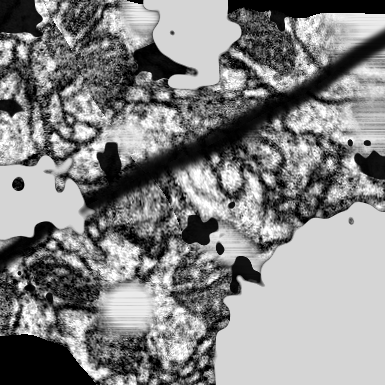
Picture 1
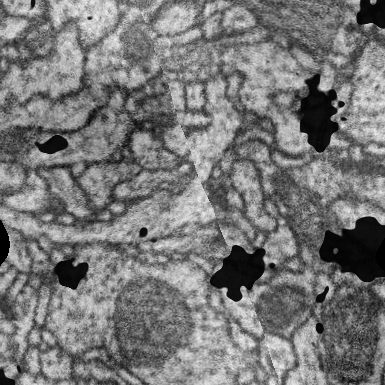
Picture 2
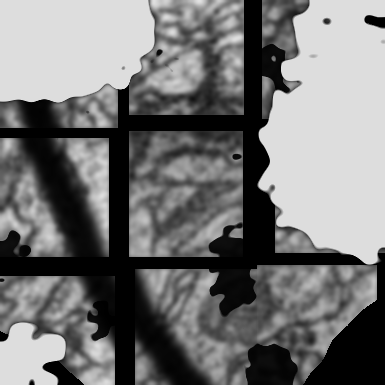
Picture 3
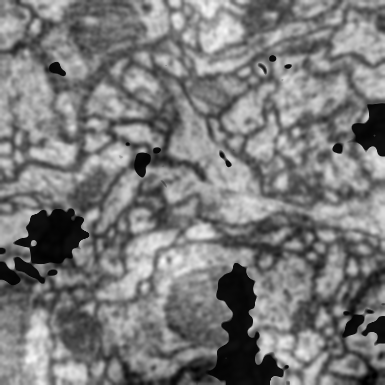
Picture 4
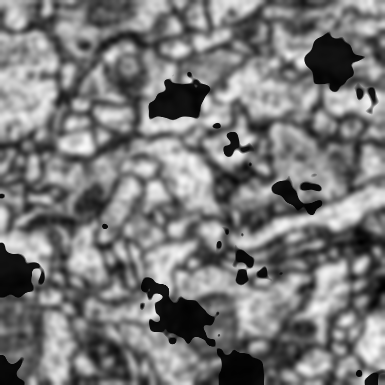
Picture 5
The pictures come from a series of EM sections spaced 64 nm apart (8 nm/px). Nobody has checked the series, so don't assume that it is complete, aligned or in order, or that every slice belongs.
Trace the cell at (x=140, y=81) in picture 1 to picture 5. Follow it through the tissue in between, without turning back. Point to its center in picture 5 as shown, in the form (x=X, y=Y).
(x=176, y=49)

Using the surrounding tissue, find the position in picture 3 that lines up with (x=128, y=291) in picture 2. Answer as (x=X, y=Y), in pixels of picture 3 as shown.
(x=202, y=321)

